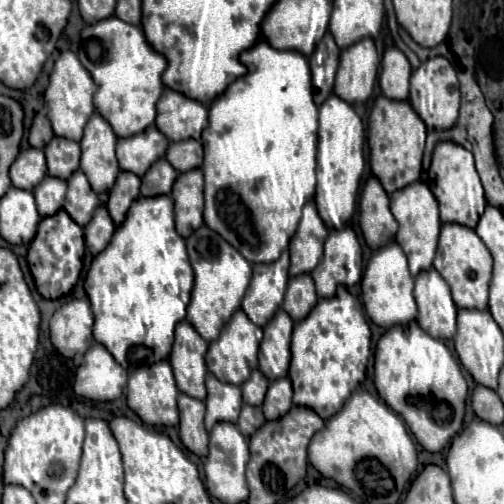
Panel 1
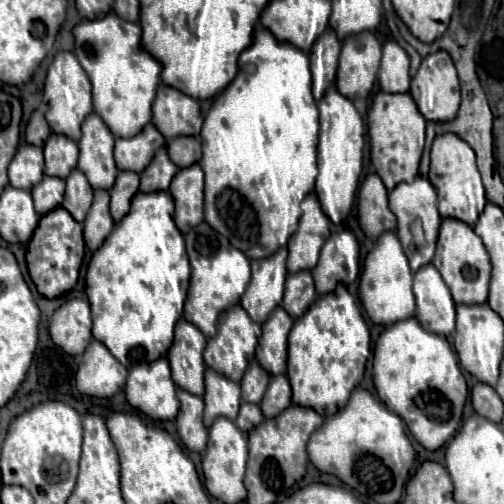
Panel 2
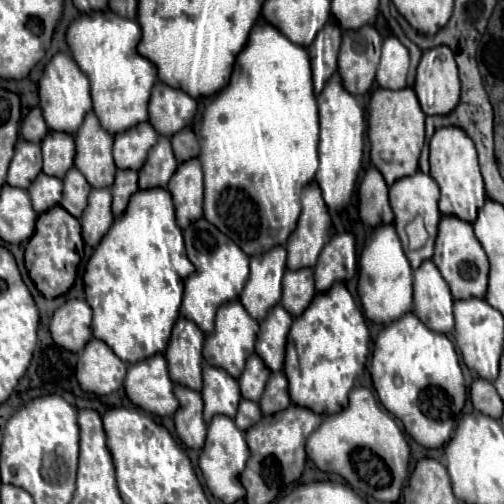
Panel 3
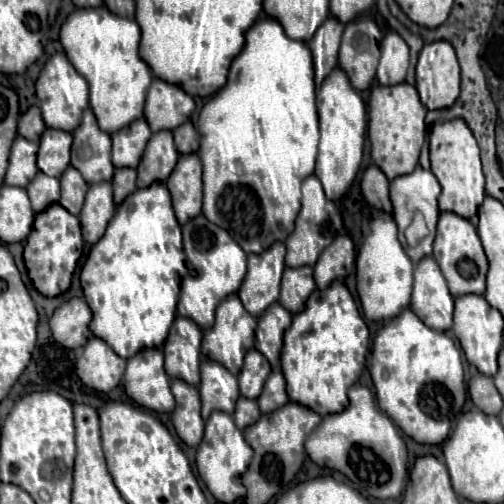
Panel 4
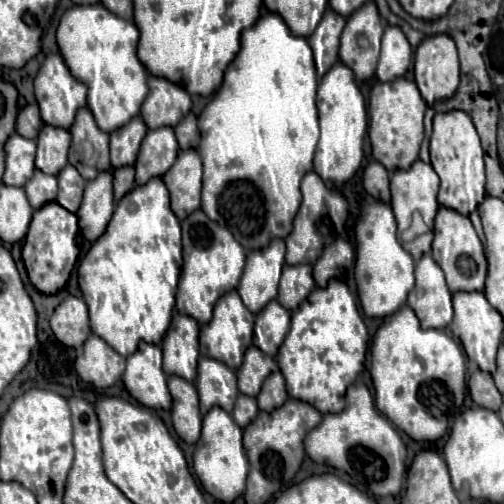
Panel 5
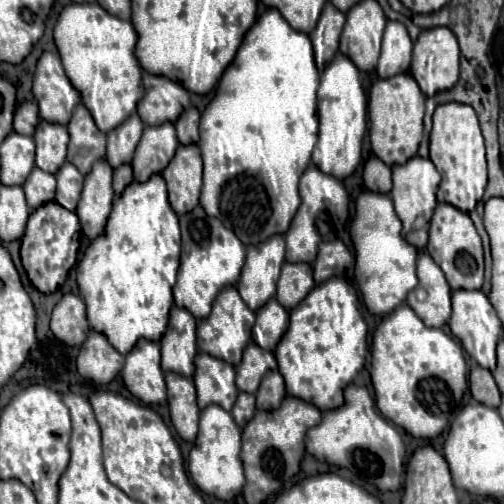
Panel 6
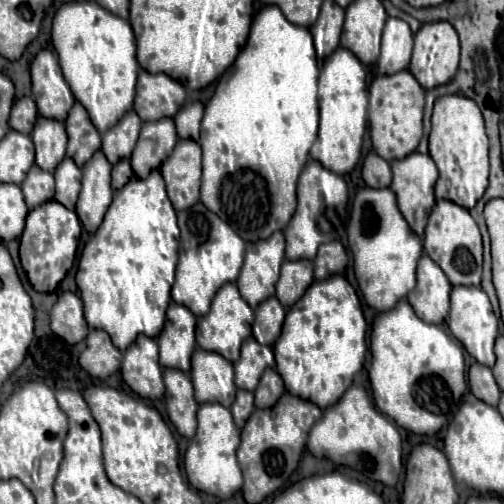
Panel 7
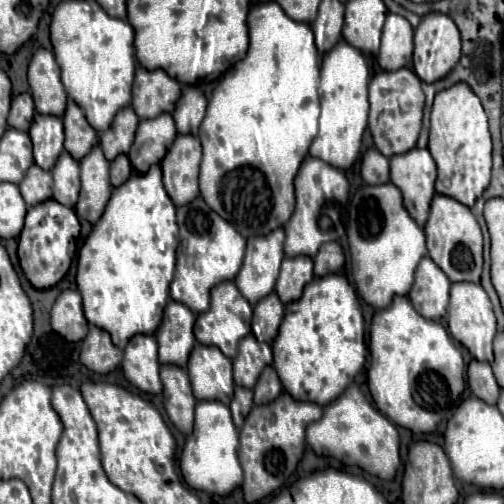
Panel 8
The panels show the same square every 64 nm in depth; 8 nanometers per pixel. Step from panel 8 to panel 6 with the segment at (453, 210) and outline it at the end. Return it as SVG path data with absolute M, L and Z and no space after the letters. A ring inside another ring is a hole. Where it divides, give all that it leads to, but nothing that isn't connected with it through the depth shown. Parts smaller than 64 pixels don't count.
M438 204L430 222L428 254L446 274L452 290L480 290L484 284L484 253L480 236L468 214L452 208L452 204Z

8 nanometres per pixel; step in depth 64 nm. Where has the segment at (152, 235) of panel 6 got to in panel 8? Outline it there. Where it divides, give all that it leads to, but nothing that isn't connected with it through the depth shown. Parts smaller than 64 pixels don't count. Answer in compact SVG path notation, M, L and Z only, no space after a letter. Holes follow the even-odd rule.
M152 166L144 176L132 174L120 188L114 188L104 216L94 224L90 236L78 252L76 284L84 300L84 316L90 324L104 328L118 348L124 348L136 334L154 334L170 296L170 282L176 264L178 226L176 206L162 184L160 166Z

